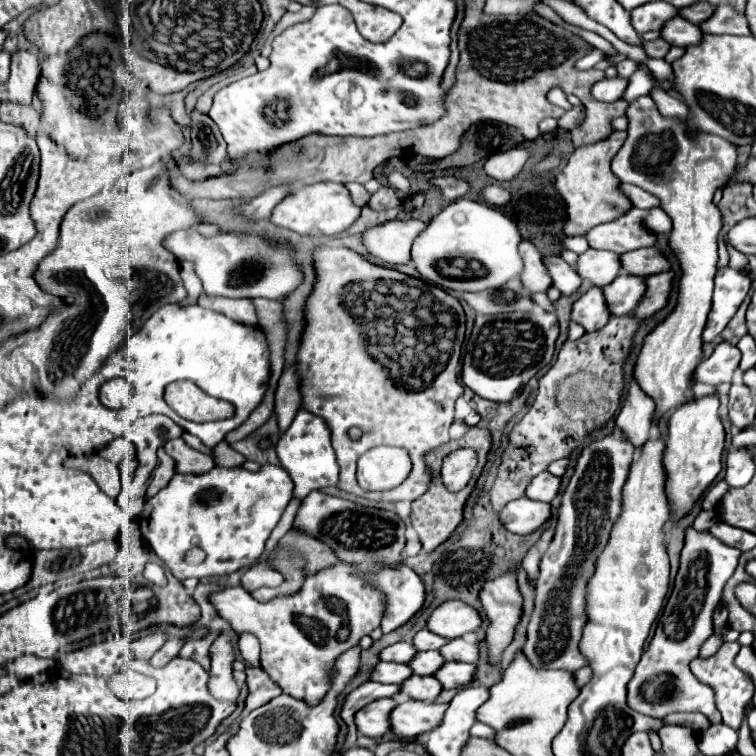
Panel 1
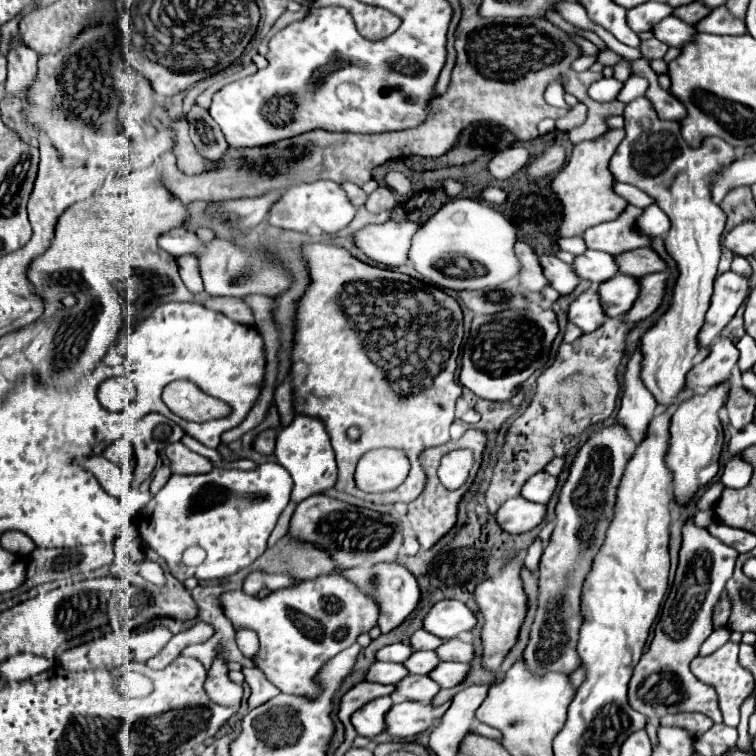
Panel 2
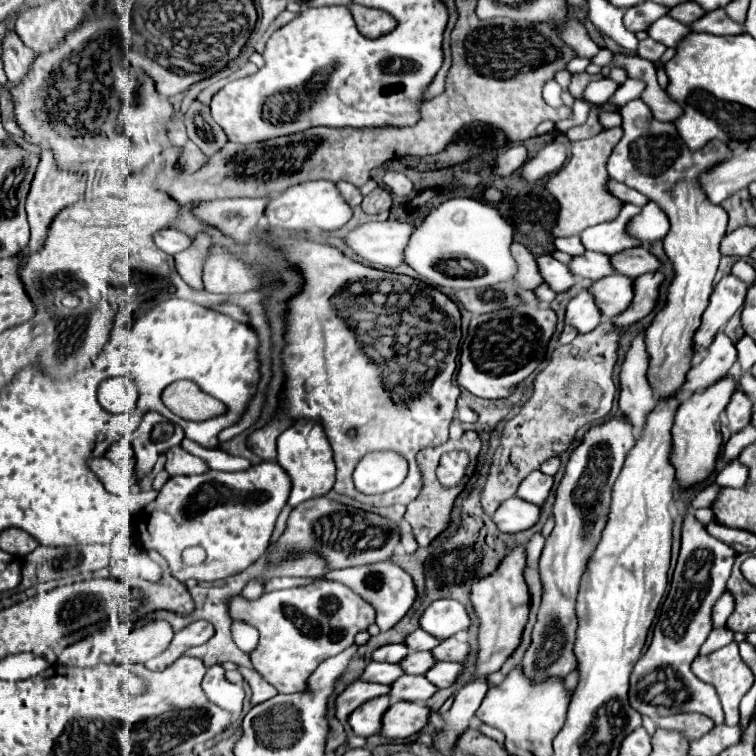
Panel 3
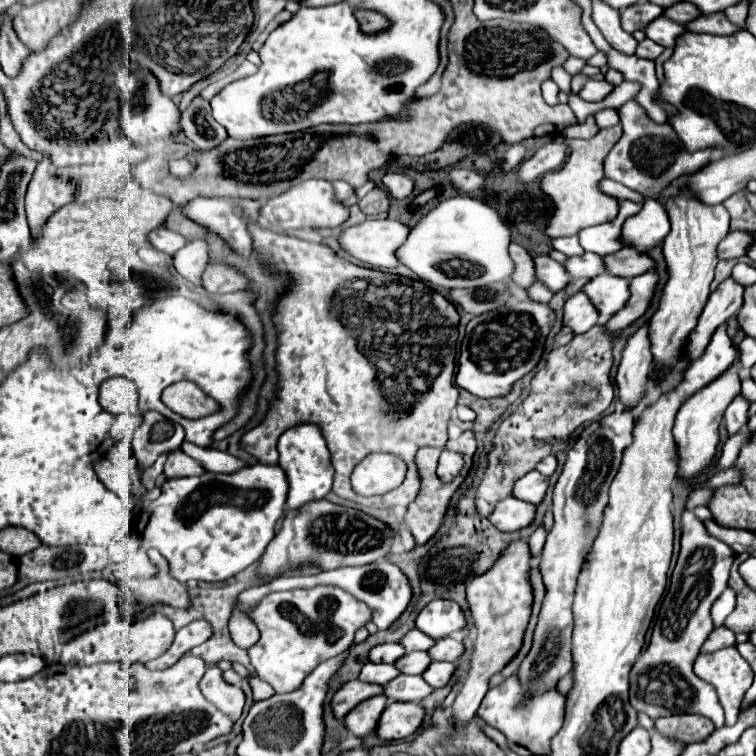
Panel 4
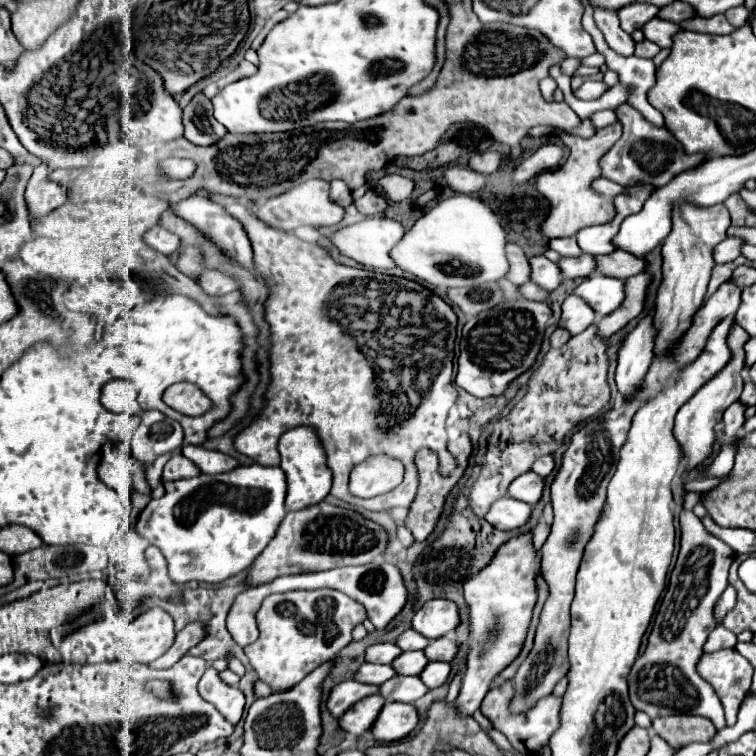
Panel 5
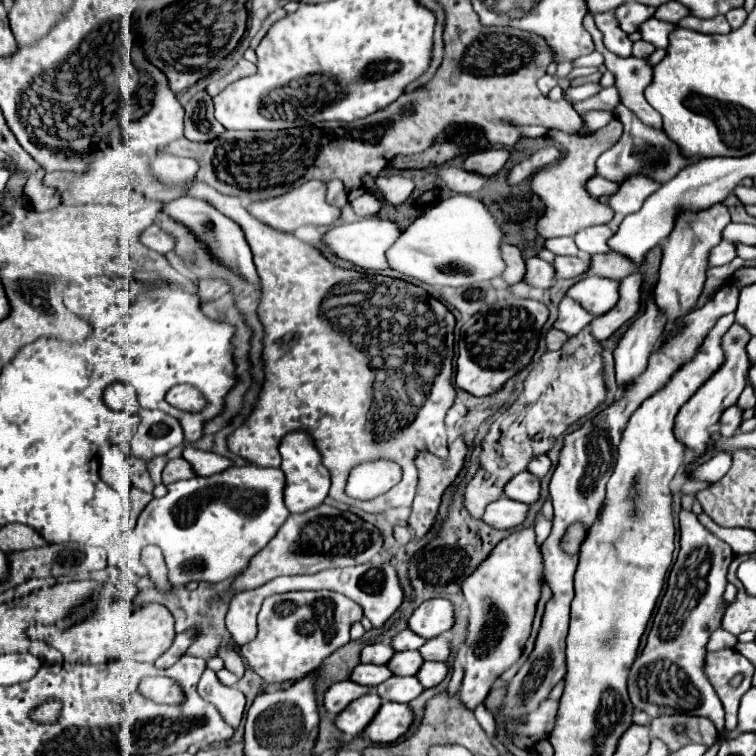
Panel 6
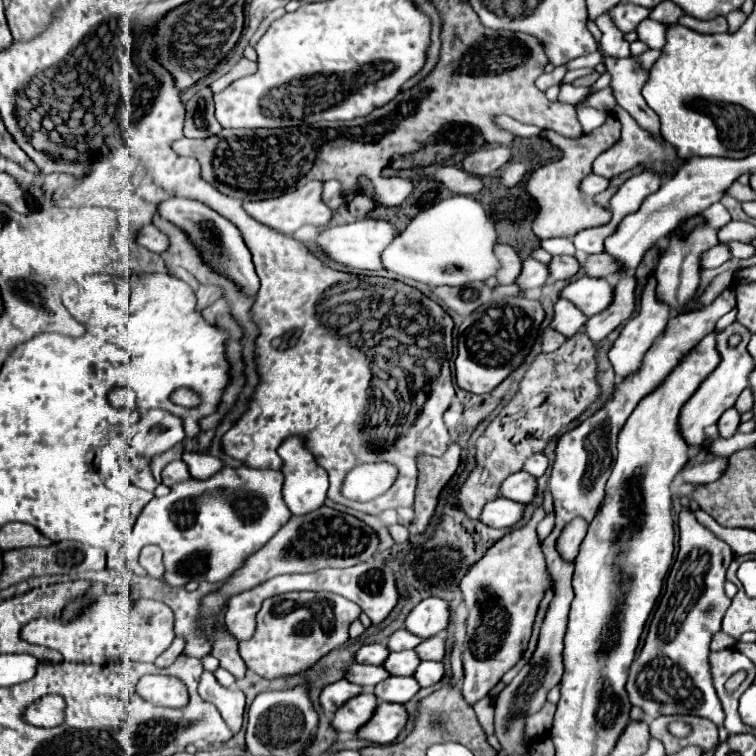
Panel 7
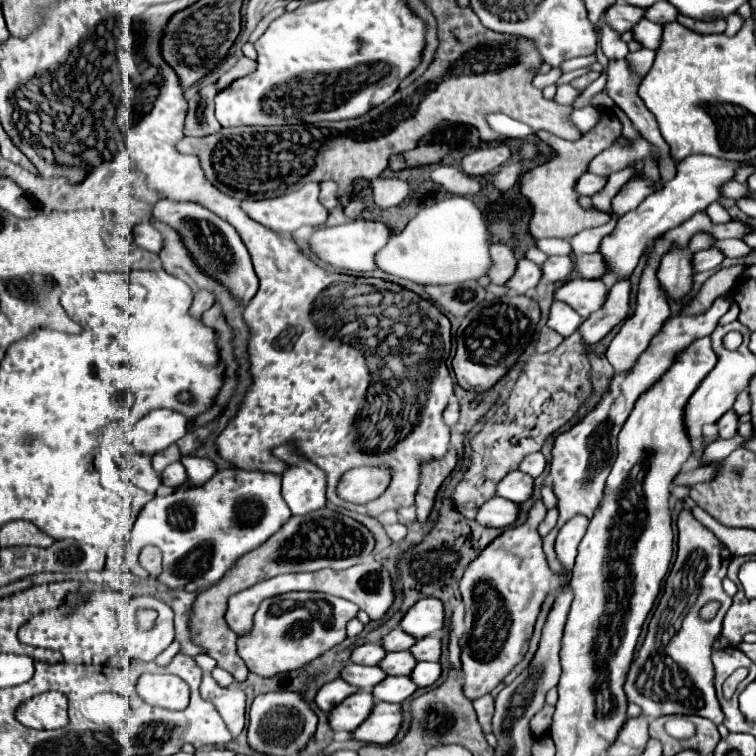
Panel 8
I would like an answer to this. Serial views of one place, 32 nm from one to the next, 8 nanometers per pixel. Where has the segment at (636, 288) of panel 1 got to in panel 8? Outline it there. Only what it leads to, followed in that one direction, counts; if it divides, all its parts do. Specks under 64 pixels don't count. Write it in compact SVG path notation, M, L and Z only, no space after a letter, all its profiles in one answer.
M572 278L562 288L556 290L556 300L564 300L572 304L580 316L588 318L592 312L600 310L608 298L608 286L602 280L586 280L586 278Z

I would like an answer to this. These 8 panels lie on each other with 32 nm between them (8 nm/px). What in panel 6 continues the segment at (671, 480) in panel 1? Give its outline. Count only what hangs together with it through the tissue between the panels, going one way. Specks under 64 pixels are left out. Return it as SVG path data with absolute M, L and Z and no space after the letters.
M732 324L730 326L730 330L726 332L726 336L724 336L724 350L726 350L726 362L722 364L722 368L710 378L710 380L706 380L700 388L698 388L698 392L680 408L680 412L678 412L678 416L676 416L676 438L688 448L688 450L692 450L692 454L694 454L694 458L692 458L692 462L696 462L702 454L706 454L706 450L708 450L708 446L710 446L710 442L712 442L712 436L710 436L710 426L714 426L718 420L720 420L720 416L722 416L722 412L726 410L726 408L730 408L732 404L736 404L736 400L738 400L738 396L742 394L742 390L744 390L744 384L746 384L746 372L748 372L748 368L750 368L750 362L748 362L748 354L746 354L746 342L748 342L748 334L746 334L746 330L742 328L742 326L736 326L736 324Z

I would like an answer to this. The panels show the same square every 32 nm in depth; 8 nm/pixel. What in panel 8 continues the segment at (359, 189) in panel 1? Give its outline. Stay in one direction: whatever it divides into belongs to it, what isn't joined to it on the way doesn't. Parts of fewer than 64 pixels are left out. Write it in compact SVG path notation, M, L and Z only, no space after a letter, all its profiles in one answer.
M322 182L320 184L320 202L326 206L326 208L334 208L338 206L338 186L336 182Z

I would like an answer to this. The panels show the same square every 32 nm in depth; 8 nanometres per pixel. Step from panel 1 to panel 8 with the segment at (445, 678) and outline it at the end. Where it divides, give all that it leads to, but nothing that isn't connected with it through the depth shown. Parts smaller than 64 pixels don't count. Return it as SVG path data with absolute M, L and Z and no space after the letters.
M418 662L410 678L416 680L418 686L432 686L440 678L440 674L442 674L440 662Z

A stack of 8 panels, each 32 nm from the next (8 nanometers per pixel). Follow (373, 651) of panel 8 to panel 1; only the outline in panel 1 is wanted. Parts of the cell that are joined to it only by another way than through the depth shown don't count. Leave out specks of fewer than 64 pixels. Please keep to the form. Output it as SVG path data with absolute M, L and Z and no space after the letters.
M398 642L398 644L392 644L388 648L382 650L380 654L380 660L392 660L392 662L408 662L416 656L416 648L414 644L410 642Z

